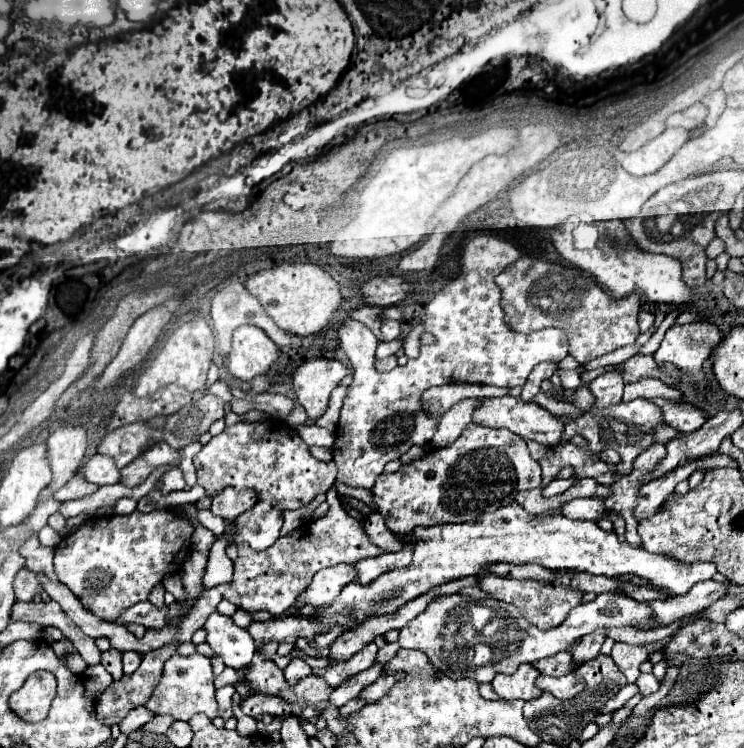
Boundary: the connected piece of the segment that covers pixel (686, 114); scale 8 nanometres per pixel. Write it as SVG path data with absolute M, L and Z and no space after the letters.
M696 103L692 105L690 109L686 111L680 111L680 113L674 113L668 117L666 125L668 127L684 127L684 129L696 129L704 123L704 117L706 117L706 107L702 103Z

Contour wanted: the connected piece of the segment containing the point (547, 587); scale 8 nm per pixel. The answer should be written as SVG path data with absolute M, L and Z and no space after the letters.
M562 571L560 579L556 579L554 583L548 583L548 581L532 581L532 579L522 579L522 581L514 581L514 579L502 579L502 577L496 577L492 573L484 573L484 577L480 579L480 589L488 591L494 599L500 599L500 601L506 601L506 603L512 603L520 609L520 613L536 627L540 629L550 629L550 627L556 627L560 625L566 615L570 613L572 607L576 607L580 603L580 597L582 593L580 591L574 591L570 589L570 579L568 579L568 573Z

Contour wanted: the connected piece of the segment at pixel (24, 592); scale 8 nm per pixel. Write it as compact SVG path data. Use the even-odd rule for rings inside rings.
M22 569L22 571L24 571L24 573L18 573L16 579L14 579L14 593L16 593L16 599L32 601L36 595L46 597L46 591L42 589L42 583L38 581L36 573L28 573L26 569Z

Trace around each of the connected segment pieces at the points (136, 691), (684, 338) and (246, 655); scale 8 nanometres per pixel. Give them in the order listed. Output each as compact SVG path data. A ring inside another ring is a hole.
M172 643L172 645L164 645L162 649L156 649L156 651L146 653L144 659L142 659L142 663L140 663L140 667L138 667L132 675L124 675L120 681L114 681L114 683L96 699L98 719L102 719L106 725L112 727L112 725L118 725L118 723L128 715L130 709L134 709L134 707L138 707L138 705L144 705L144 703L150 699L154 687L158 685L158 679L160 679L160 675L162 675L164 661L176 653L176 647L178 647L178 643Z
M712 323L672 325L660 349L654 353L658 363L672 363L676 369L690 375L698 385L704 385L702 363L712 355L712 349L722 341L722 333Z
M212 613L204 627L208 629L206 641L218 655L222 655L226 667L244 669L252 663L256 655L256 643L246 629L238 627L230 617L220 613Z

